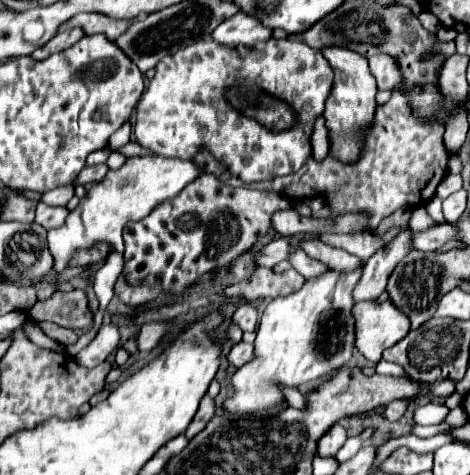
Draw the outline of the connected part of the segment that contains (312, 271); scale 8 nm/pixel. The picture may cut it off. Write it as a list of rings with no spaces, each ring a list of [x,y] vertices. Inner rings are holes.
[[[294,249],[292,251],[292,255],[290,255],[290,263],[292,263],[292,267],[300,273],[300,275],[304,275],[306,279],[308,277],[320,277],[320,273],[326,273],[330,267],[328,265],[324,265],[324,263],[320,263],[320,261],[312,261],[312,257],[308,257],[304,251],[300,251],[300,249]]]

